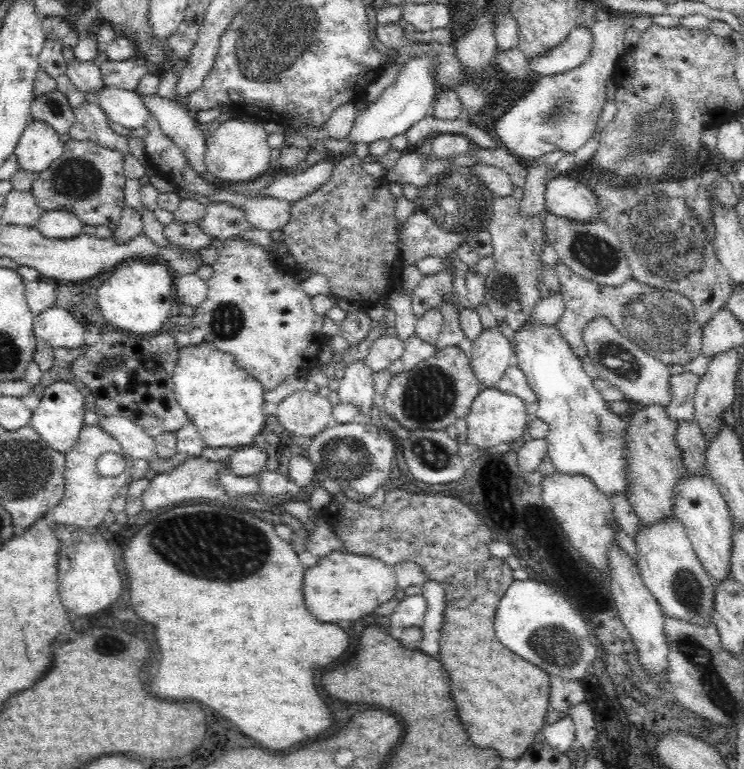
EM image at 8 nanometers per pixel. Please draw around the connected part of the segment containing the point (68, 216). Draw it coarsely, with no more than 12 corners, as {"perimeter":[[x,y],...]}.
{"perimeter":[[45,211],[37,228],[48,239],[72,239],[84,225],[66,211]]}

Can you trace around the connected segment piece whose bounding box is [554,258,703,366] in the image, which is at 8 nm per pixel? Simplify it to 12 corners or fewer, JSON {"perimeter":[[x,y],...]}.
{"perimeter":[[554,268],[557,326],[580,360],[595,318],[663,364],[701,354],[688,297]]}

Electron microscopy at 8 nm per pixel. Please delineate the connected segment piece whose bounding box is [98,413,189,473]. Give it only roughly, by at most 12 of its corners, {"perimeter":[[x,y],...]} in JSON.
{"perimeter":[[99,413],[98,426],[130,459],[166,472],[189,458],[161,460],[155,439],[125,416]]}

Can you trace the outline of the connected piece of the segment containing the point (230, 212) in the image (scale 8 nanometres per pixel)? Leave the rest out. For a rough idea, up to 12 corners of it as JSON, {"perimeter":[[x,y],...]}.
{"perimeter":[[204,204],[194,223],[221,241],[256,229],[241,208]]}

